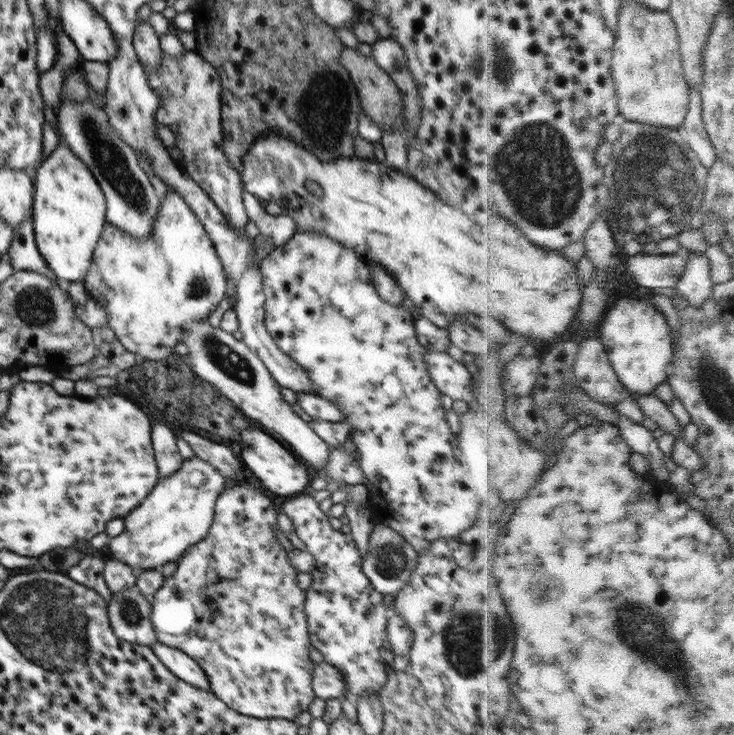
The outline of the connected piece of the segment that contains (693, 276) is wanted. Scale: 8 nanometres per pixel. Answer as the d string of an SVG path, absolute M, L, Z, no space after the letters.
M690 249L690 261L679 283L678 290L694 306L702 306L714 294L713 265L705 249Z

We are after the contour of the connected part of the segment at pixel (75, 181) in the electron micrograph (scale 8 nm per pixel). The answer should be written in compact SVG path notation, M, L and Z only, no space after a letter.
M59 144L34 174L30 217L36 247L56 278L68 283L85 280L98 240L108 224L106 210L106 198L90 169L66 144Z

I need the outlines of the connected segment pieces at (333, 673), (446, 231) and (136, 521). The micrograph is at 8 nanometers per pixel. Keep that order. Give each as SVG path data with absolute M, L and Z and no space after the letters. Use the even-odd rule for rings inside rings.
M326 662L314 664L313 690L316 698L327 701L347 697L349 688L342 671Z
M266 134L260 136L256 142L250 146L248 152L240 158L243 162L243 170L240 173L242 184L246 192L256 195L258 198L264 199L266 202L280 202L285 206L284 215L292 216L296 222L296 232L320 232L332 238L335 242L344 244L347 248L352 248L360 259L364 260L369 266L378 264L387 269L389 274L395 277L398 285L405 295L408 295L414 306L421 310L421 316L430 319L436 326L446 329L450 325L452 319L458 319L464 323L470 323L481 332L486 333L487 338L491 338L492 333L498 338L498 330L500 332L516 332L519 336L528 336L539 341L550 341L552 338L557 339L570 330L570 326L574 324L574 320L578 318L580 310L582 310L582 302L584 302L584 291L586 285L582 284L582 276L580 276L580 266L574 263L572 259L565 256L565 252L557 252L550 250L544 246L539 246L533 242L514 221L510 221L504 216L486 217L485 219L474 220L467 216L464 212L449 206L442 202L437 193L431 191L415 181L403 170L395 168L386 168L375 160L366 160L356 156L348 158L336 158L336 160L320 160L316 158L312 152L308 152L306 148L302 148L300 144L296 144L290 138L278 136L278 134ZM289 192L294 192L302 198L300 210L292 210L287 208Z
M196 455L183 459L172 475L159 479L144 501L124 517L124 531L108 542L112 557L124 561L135 572L161 570L166 562L180 562L188 548L208 534L218 495L222 494L227 482L208 461Z

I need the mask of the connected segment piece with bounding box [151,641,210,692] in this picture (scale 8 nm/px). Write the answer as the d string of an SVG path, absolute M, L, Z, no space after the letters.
M156 641L151 646L154 654L158 656L158 660L170 670L172 674L181 678L183 682L189 683L199 690L210 692L208 676L204 674L204 670L200 665L190 658L182 650L175 649L171 646L166 646L166 643Z

